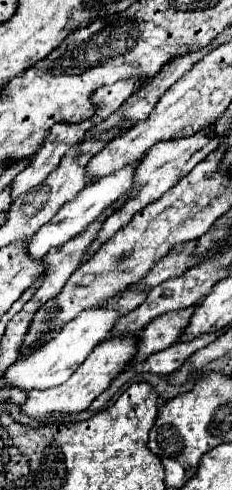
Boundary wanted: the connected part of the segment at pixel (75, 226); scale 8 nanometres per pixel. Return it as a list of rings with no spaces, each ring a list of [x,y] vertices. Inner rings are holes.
[[[131,163],[131,165],[127,165],[127,167],[119,169],[119,171],[115,171],[113,175],[107,175],[107,177],[103,177],[103,179],[99,179],[99,181],[87,185],[71,203],[65,203],[65,205],[57,211],[57,215],[55,215],[45,227],[41,227],[39,233],[31,239],[31,245],[29,245],[31,257],[43,257],[51,247],[57,247],[57,245],[65,243],[67,239],[71,239],[71,237],[83,233],[89,223],[93,223],[111,203],[115,203],[121,195],[125,195],[125,193],[131,189],[135,169],[137,169],[137,163]]]

